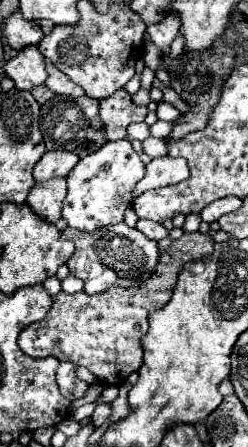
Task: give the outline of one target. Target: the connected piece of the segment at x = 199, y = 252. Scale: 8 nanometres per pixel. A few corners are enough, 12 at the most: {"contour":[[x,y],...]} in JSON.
{"contour":[[184,233],[150,281],[54,297],[20,333],[56,355],[122,385],[142,367],[148,313],[170,301],[184,263],[232,235]]}

